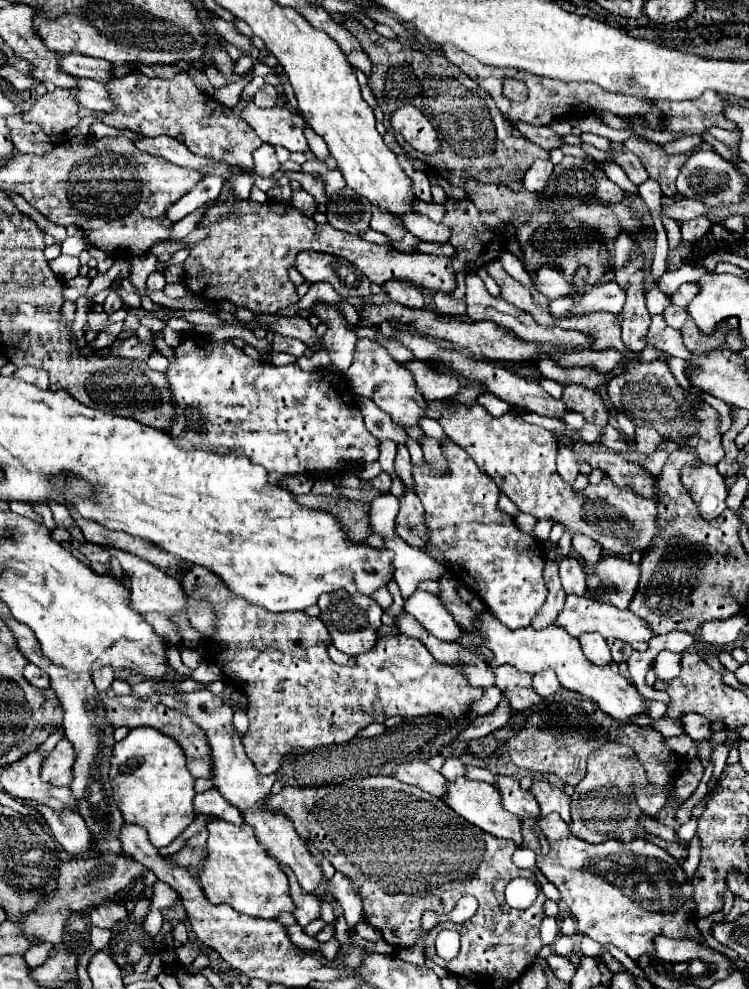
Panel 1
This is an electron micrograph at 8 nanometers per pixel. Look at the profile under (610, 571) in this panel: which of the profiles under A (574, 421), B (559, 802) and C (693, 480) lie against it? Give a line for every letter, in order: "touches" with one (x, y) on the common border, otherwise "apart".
A: apart
B: apart
C: apart

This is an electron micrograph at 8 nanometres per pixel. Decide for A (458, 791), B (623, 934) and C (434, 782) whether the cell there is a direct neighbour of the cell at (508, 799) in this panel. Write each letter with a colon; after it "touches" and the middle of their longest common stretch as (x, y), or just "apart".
A: touches (503, 805)
B: touches (529, 816)
C: apart

